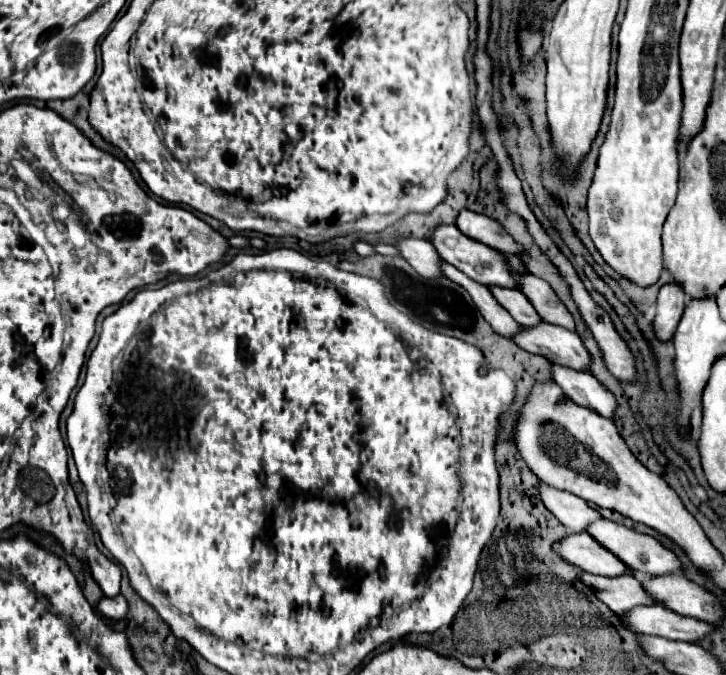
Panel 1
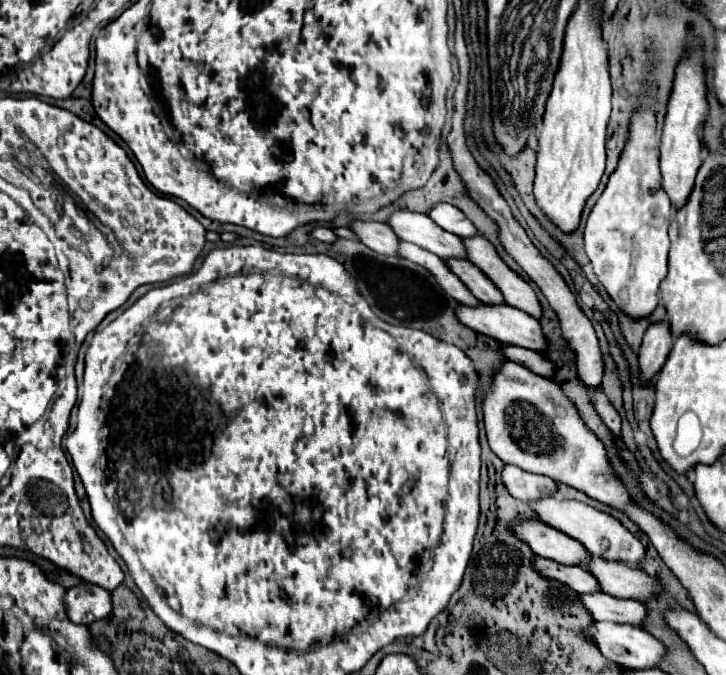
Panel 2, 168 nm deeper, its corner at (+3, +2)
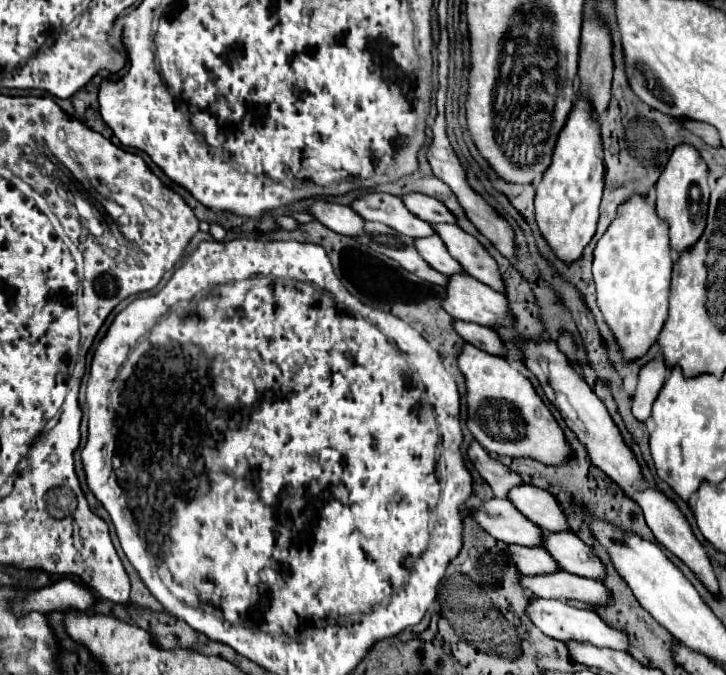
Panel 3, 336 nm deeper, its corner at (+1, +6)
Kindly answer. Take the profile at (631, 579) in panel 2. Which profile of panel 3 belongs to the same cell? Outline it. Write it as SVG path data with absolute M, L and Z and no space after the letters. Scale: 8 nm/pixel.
M545 531L543 547L553 555L559 567L565 569L567 573L579 577L591 577L595 581L603 581L603 577L607 577L607 569L603 561L575 533Z

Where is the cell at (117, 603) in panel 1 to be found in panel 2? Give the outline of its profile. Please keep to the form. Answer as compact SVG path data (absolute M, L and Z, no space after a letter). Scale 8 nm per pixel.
M79 583L65 591L65 611L73 623L89 625L97 619L107 617L109 609L111 593L97 585Z

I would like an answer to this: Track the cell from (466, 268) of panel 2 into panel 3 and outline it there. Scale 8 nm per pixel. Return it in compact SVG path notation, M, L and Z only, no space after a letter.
M437 235L415 239L415 247L433 269L437 269L445 275L463 273L463 267L459 265L459 261L455 261L455 257L451 257L451 253L447 253L447 245L443 245L443 241L439 241Z

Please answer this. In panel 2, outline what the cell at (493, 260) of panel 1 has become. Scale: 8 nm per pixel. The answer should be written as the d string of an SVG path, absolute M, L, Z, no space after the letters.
M397 209L385 221L399 239L415 243L437 257L465 257L465 249L461 249L461 239L453 233L445 233L437 229L433 221L429 221L423 213L413 213L407 209Z

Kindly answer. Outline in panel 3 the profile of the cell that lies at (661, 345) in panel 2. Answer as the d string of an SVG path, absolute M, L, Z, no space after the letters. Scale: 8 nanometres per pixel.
M663 357L651 359L639 371L639 383L633 395L633 415L639 421L647 421L651 417L651 405L669 377L669 367L665 365Z

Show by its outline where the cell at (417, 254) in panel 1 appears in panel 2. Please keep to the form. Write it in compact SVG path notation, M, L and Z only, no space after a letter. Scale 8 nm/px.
M353 221L349 225L349 229L359 237L359 241L383 255L397 255L397 241L399 237L385 225L385 223L377 223L377 221Z

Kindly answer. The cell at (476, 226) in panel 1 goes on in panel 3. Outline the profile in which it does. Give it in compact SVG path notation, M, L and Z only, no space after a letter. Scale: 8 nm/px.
M409 193L401 199L411 213L415 213L419 219L423 219L431 225L457 223L455 215L441 201L435 201L433 197L427 197L427 195L421 195L421 193Z

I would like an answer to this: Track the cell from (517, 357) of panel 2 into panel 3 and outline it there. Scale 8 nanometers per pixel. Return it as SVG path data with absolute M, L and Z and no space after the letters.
M455 321L455 331L471 345L493 353L493 355L501 355L503 353L503 341L499 341L499 333L495 333L489 327L481 327L475 323L467 323L467 321Z

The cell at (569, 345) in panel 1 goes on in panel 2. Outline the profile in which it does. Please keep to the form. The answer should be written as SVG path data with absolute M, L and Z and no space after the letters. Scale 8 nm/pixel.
M459 303L459 307L455 309L455 315L465 327L469 327L469 329L473 329L477 333L483 333L487 337L493 337L499 343L519 345L519 347L525 347L525 349L531 349L531 351L539 351L539 353L545 351L545 347L547 347L547 341L545 341L545 337L541 333L539 321L529 317L521 309L513 309L511 305L485 305L485 303L481 303L477 307L467 307L467 305Z

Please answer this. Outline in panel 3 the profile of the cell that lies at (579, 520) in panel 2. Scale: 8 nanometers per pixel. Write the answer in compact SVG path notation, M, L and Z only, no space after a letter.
M519 485L509 491L509 499L525 517L535 521L535 525L539 525L541 529L545 531L567 529L569 531L565 511L559 499L551 495L549 491L535 485Z

